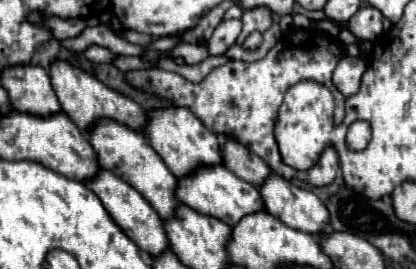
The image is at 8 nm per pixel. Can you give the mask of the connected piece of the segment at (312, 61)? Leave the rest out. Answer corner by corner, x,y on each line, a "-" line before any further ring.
292,29
290,33
284,33
280,41
268,51
268,55
260,61
246,63
246,61
230,61
222,67
212,69
200,83
192,83
184,79
178,73
162,71
162,69
144,69
144,71
128,71
128,81
144,91
156,93
160,97
170,99
178,107
188,107
206,129
214,133
230,133
234,139
244,143
252,153
256,153
260,159
266,161
266,165
284,179
300,179
308,183
310,187
324,187
334,181
336,173
340,171
338,155
334,149
326,149
320,157
320,161
308,169
308,171
296,171
282,163
278,145
274,139
274,123
278,107
282,105
282,97
286,89
298,81
318,81
324,87
330,89
330,93
336,99
336,113
334,121
344,119
344,101
346,97
332,85
330,77
336,67
336,63
344,57
344,49
336,39
330,39
330,35
316,31
316,29

